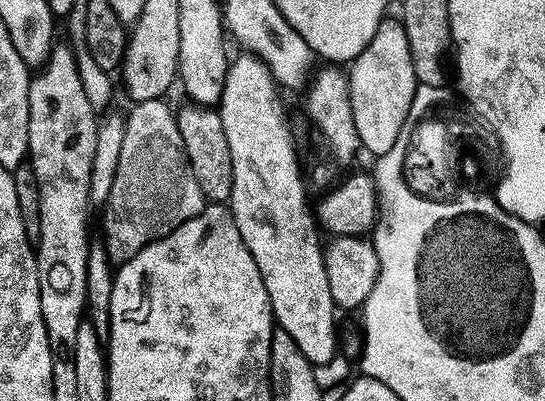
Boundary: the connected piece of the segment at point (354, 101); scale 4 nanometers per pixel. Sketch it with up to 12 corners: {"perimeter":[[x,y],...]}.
{"perimeter":[[385,17],[347,75],[358,144],[389,152],[419,84]]}

